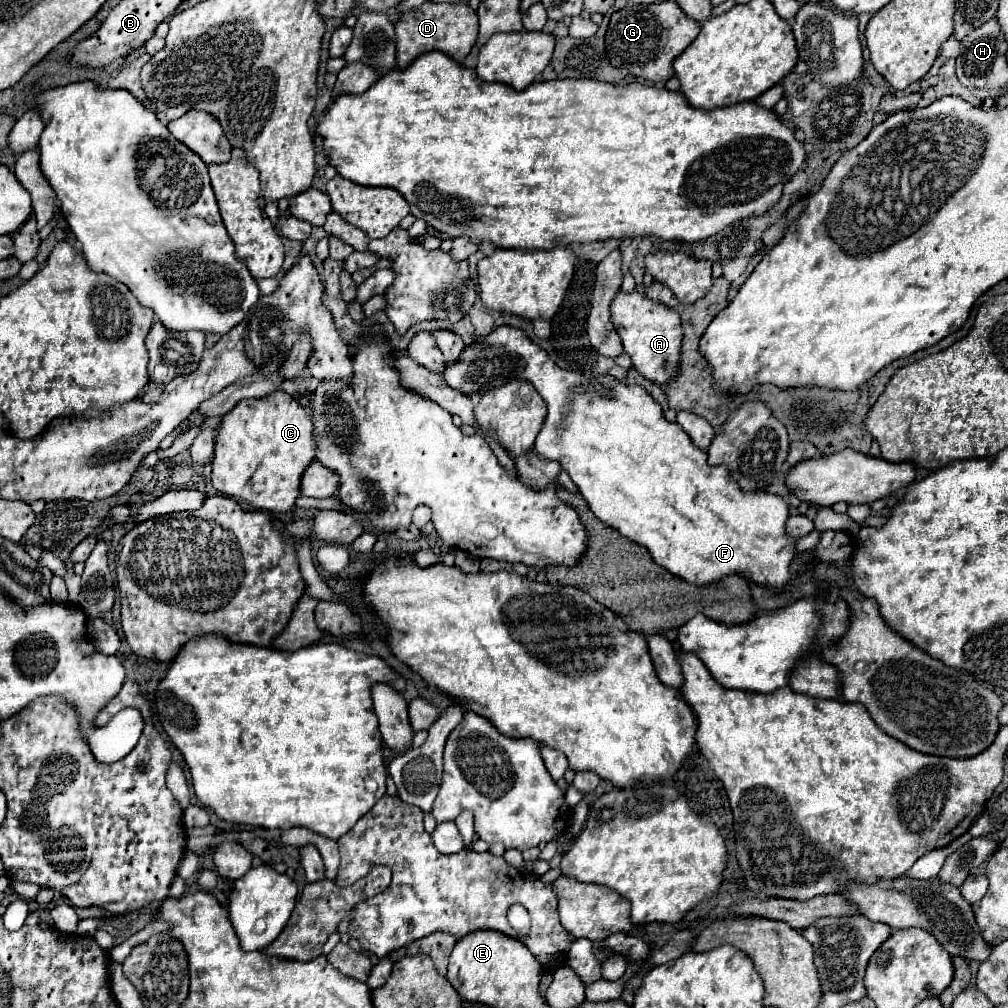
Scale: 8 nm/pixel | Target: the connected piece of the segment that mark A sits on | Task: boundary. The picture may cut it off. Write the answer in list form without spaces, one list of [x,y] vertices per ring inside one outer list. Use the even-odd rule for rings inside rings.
[[[618,292],[612,302],[612,322],[618,328],[618,334],[624,344],[624,352],[632,358],[632,366],[658,386],[670,384],[680,368],[680,350],[682,350],[682,322],[680,314],[660,302],[650,300],[646,294]]]

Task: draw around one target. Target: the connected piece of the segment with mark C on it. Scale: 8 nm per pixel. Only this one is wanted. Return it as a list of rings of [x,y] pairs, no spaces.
[[[284,390],[266,398],[242,400],[216,428],[212,458],[212,486],[268,512],[288,512],[300,496],[304,470],[316,460],[314,422],[300,402]]]

